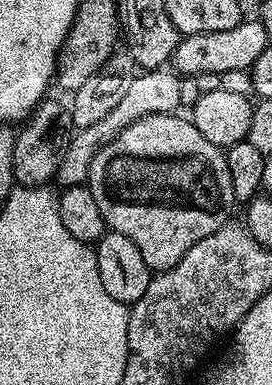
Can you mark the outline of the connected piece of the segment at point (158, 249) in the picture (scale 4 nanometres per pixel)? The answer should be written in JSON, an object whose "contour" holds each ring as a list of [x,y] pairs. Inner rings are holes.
{"contour":[[[174,113],[148,115],[128,127],[124,127],[124,131],[120,131],[120,135],[116,135],[116,139],[112,139],[112,143],[105,145],[96,155],[96,159],[92,159],[88,178],[92,195],[100,207],[100,215],[104,215],[106,220],[107,230],[120,235],[128,235],[128,239],[132,239],[132,243],[136,243],[140,255],[144,255],[144,263],[148,263],[148,267],[152,271],[176,267],[176,263],[180,263],[180,259],[184,259],[184,255],[188,255],[188,251],[192,251],[192,247],[196,247],[196,243],[200,243],[200,239],[208,239],[208,235],[212,235],[212,231],[216,231],[221,225],[225,225],[231,220],[230,208],[235,208],[236,205],[232,195],[232,175],[228,175],[225,152],[218,146],[208,143],[208,139],[204,139],[204,135],[200,135],[200,131],[194,125],[193,120],[186,118],[185,121],[184,118],[178,116]]]}

